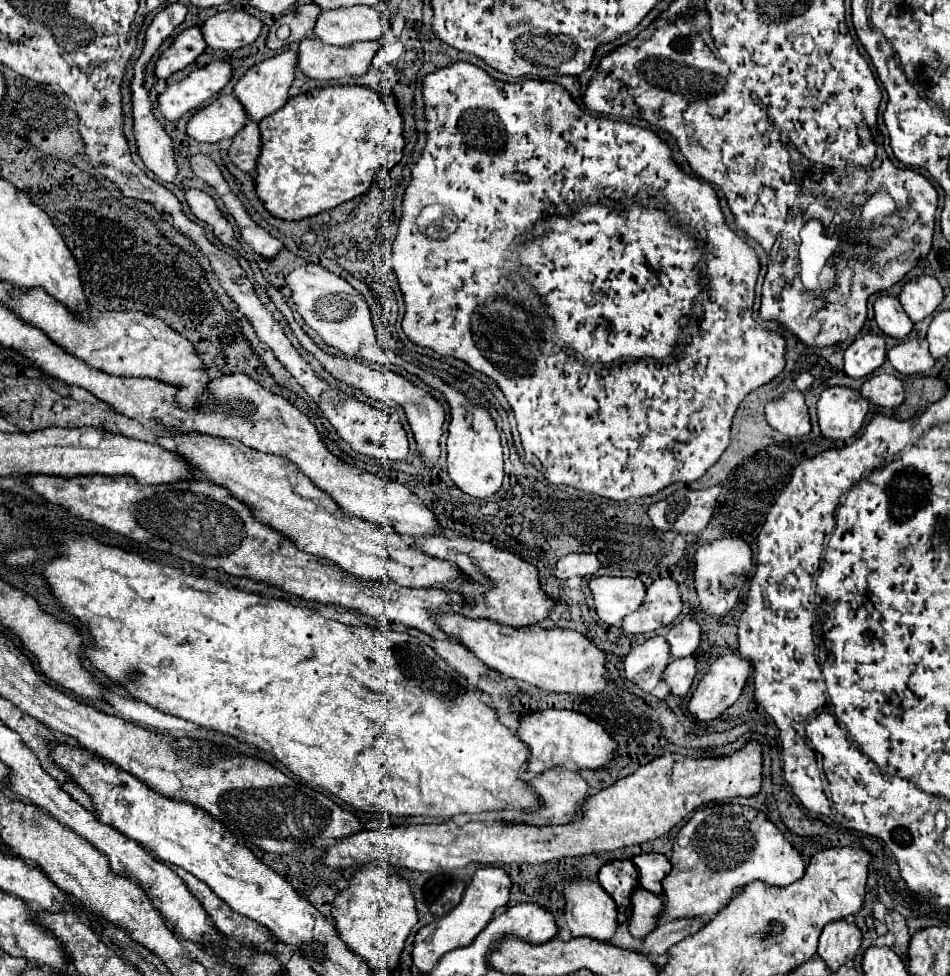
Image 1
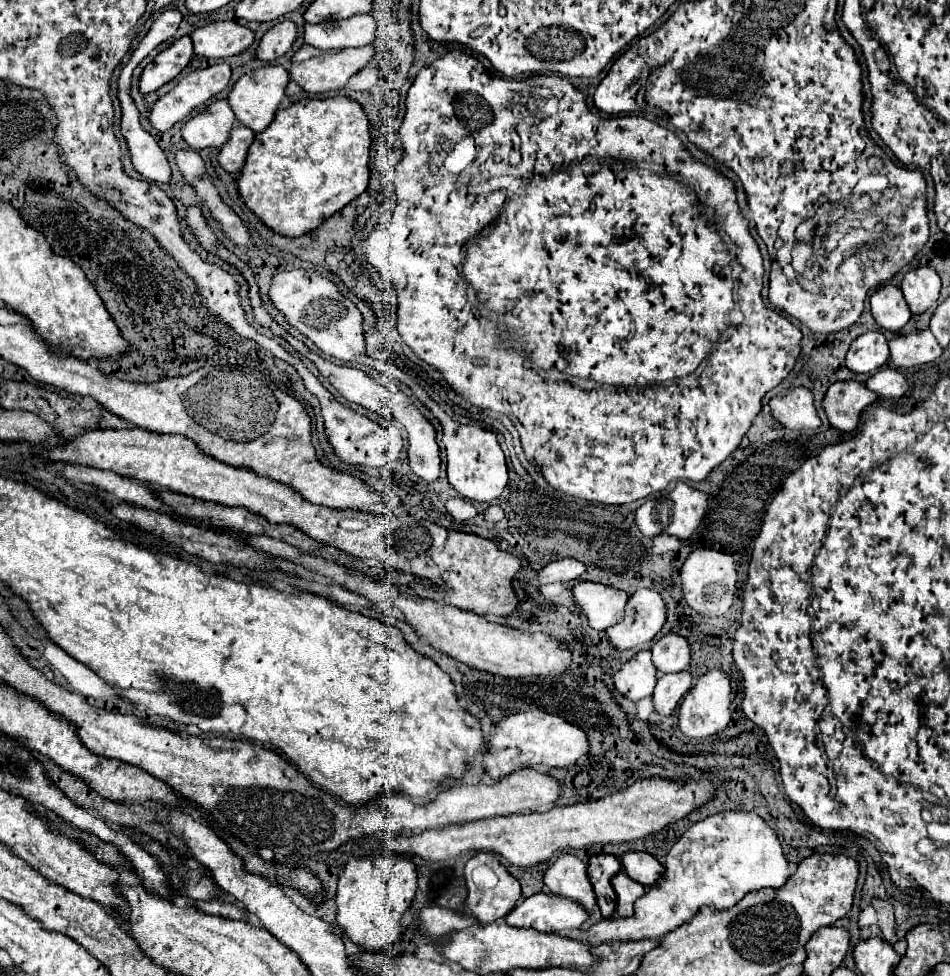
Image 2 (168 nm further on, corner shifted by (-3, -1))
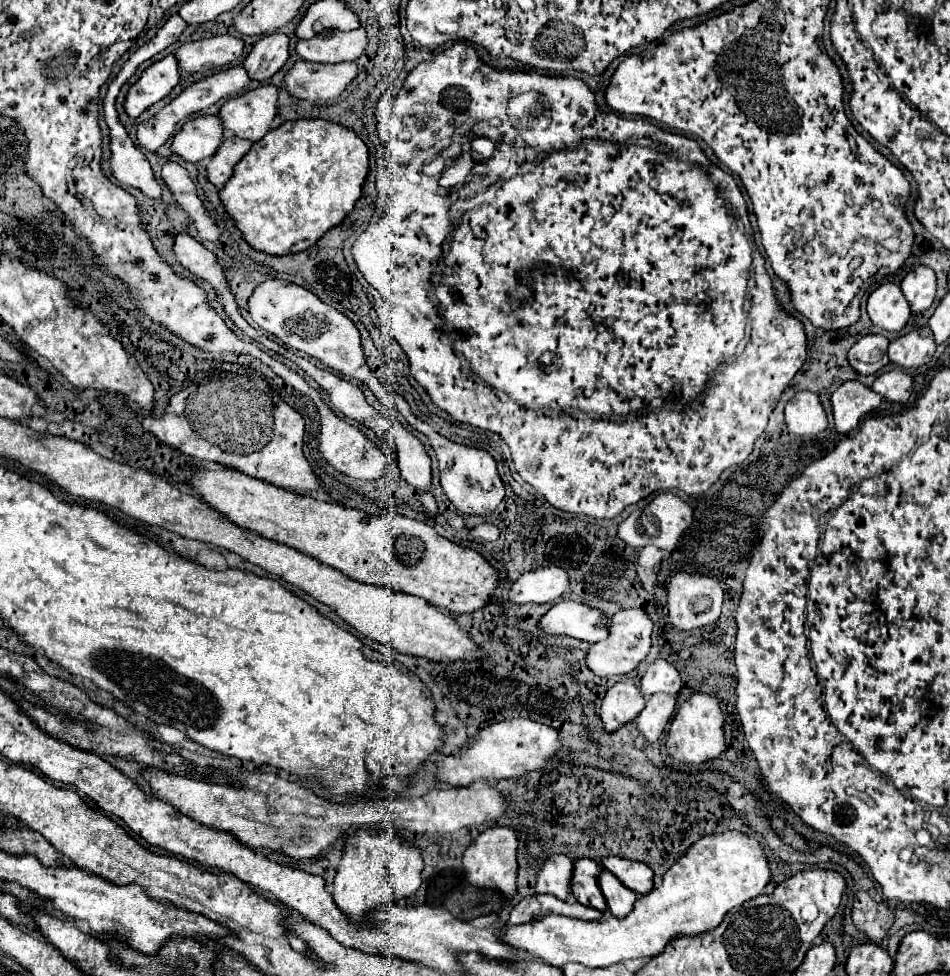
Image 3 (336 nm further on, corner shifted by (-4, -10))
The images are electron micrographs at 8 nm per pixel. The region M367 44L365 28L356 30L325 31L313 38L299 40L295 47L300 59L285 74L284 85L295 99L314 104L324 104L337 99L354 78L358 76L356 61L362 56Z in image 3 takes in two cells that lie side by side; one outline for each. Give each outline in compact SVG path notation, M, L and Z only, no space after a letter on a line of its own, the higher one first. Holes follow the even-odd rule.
M365 28L325 31L313 38L299 40L295 47L300 59L314 64L339 64L357 61L367 44Z
M299 59L285 74L284 85L295 99L324 104L337 99L358 76L356 61L339 64L314 64Z

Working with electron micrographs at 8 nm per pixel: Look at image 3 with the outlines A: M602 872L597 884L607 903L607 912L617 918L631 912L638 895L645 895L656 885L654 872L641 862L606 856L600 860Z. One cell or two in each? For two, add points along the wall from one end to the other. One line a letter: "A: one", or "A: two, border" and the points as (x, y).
A: two, border (602, 869), (610, 871), (630, 890), (638, 894)

